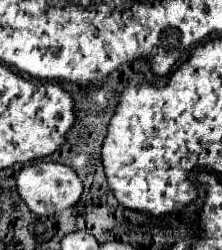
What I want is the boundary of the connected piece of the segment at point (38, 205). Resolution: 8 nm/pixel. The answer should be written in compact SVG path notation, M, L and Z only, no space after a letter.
M31 162L25 164L19 174L17 174L17 192L19 196L25 200L25 204L29 206L31 212L35 214L53 214L59 210L65 210L73 204L79 202L81 192L83 192L83 184L79 180L79 176L75 174L73 168L59 164L59 162Z

